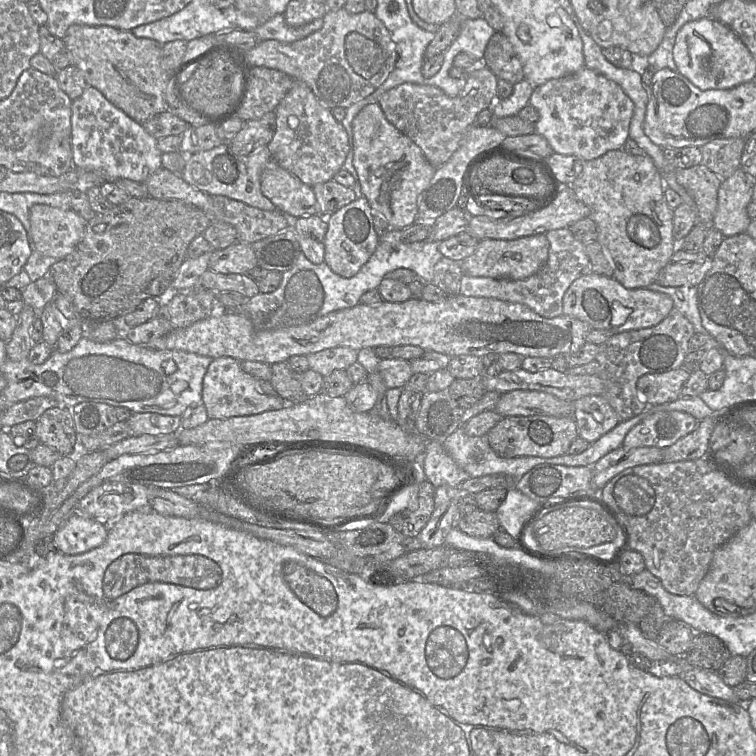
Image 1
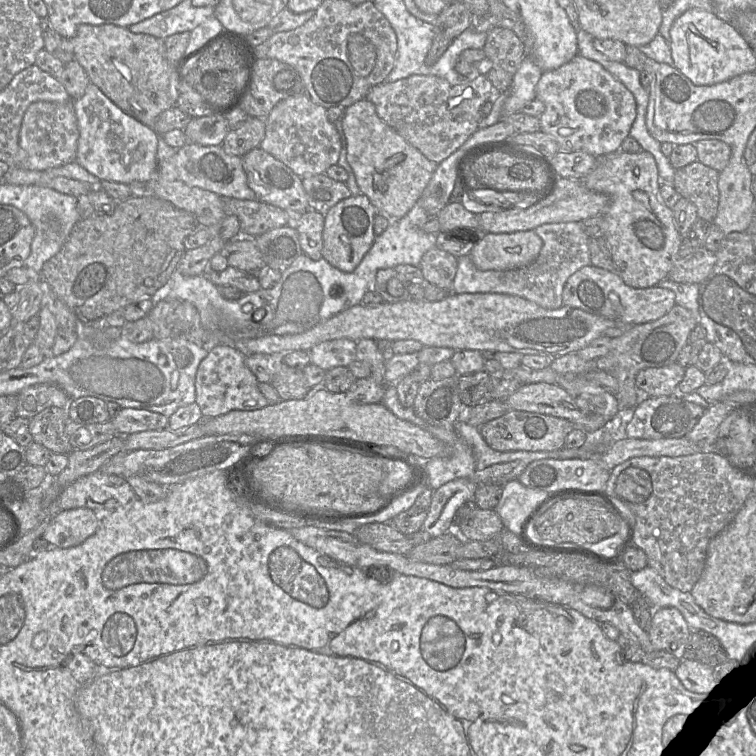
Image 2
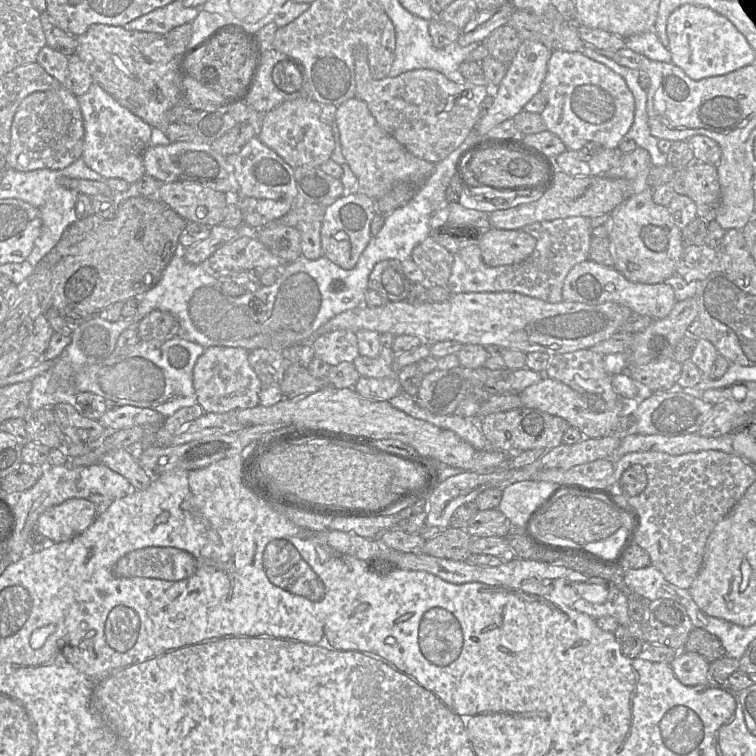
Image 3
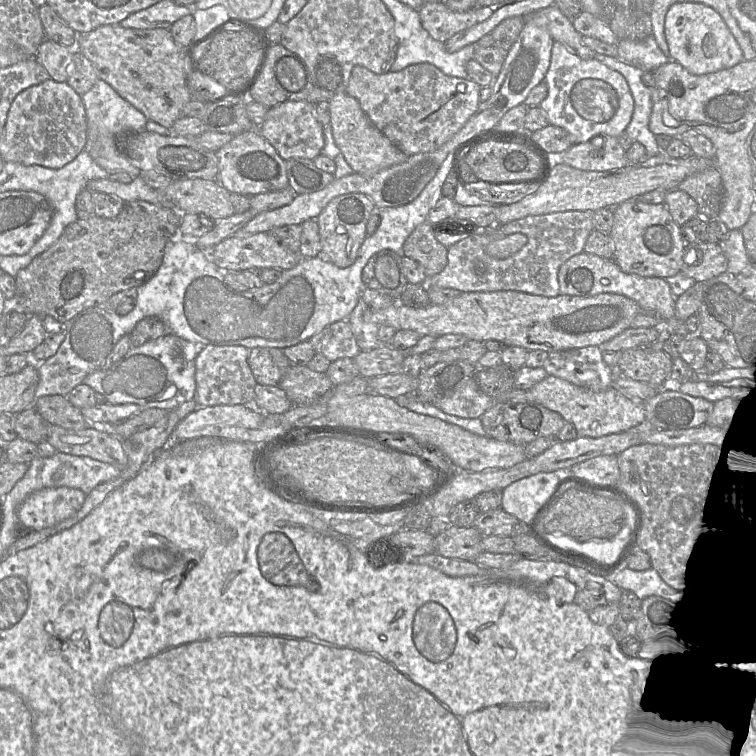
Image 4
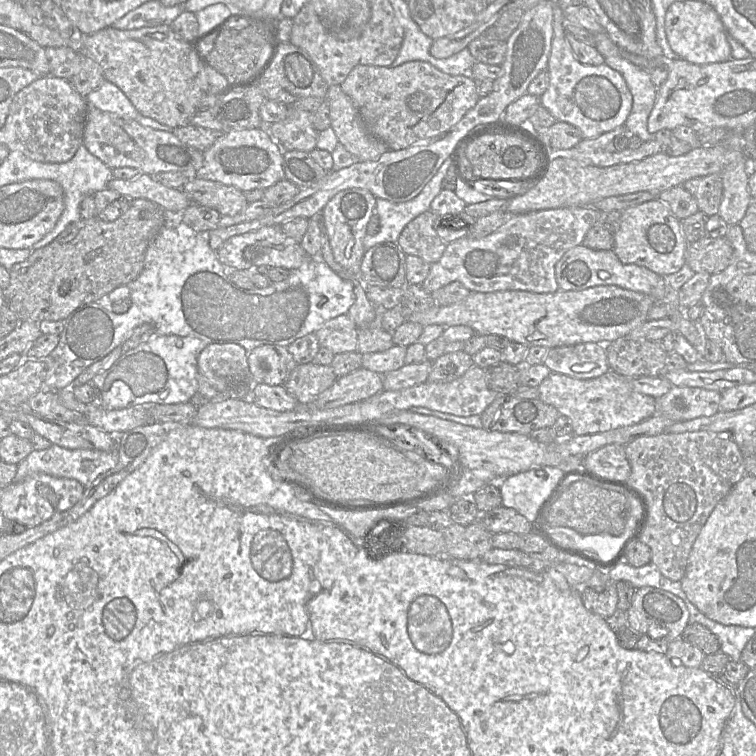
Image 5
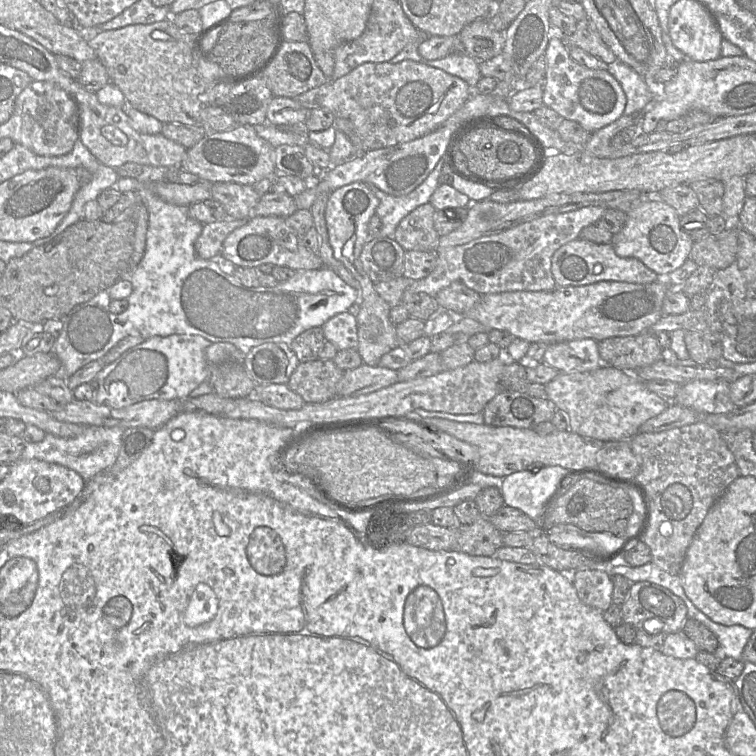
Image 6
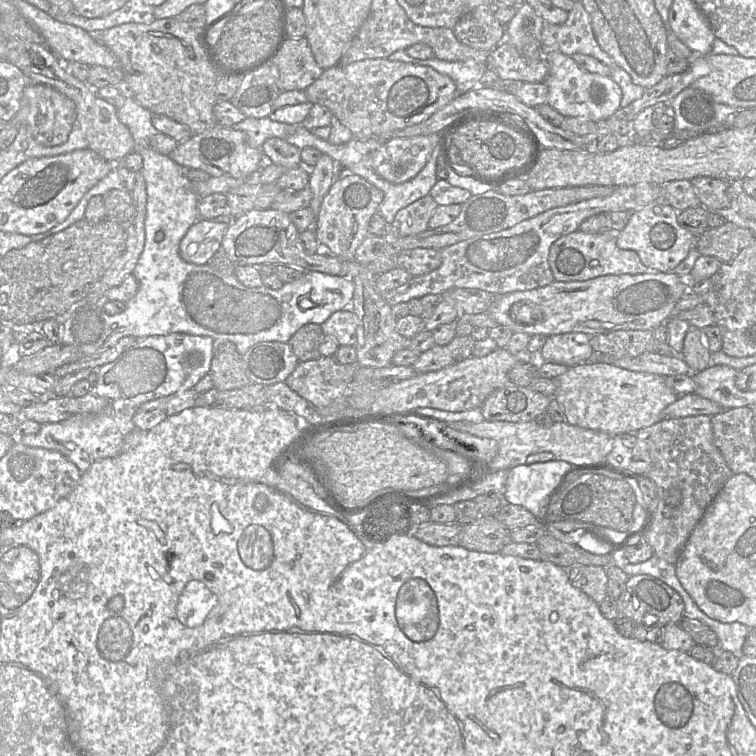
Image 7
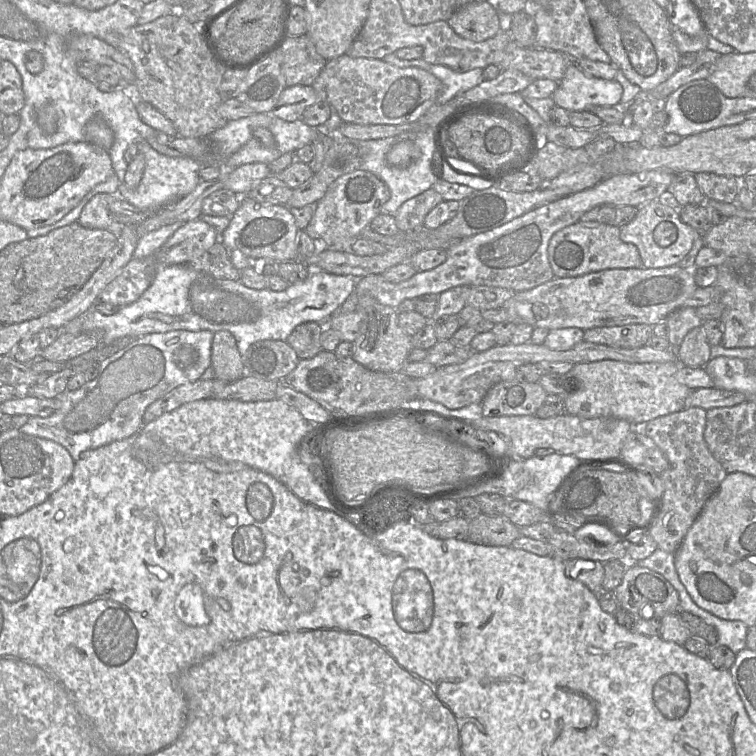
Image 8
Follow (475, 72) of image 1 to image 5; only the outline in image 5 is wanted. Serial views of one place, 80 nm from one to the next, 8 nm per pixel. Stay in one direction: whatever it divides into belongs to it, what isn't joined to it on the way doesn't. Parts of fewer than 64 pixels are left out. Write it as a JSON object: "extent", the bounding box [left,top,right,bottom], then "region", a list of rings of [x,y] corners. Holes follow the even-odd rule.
{"extent":[340,61,479,151],"region":[[[408,61],[398,67],[357,65],[340,87],[352,99],[367,130],[389,150],[398,151],[413,145],[427,145],[432,138],[455,126],[476,105],[479,99],[477,84],[465,76],[446,74],[428,62]]]}

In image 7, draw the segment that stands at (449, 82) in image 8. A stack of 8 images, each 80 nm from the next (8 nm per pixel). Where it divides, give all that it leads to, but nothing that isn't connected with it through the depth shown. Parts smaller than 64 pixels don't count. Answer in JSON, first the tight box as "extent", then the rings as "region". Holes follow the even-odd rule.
{"extent":[390,50,486,94],"region":[[[405,50],[392,53],[390,61],[400,61],[413,65],[428,66],[440,74],[450,77],[456,85],[457,94],[464,94],[480,85],[480,78],[486,71],[486,64],[476,62],[443,61],[436,58],[415,59],[409,56]]]}

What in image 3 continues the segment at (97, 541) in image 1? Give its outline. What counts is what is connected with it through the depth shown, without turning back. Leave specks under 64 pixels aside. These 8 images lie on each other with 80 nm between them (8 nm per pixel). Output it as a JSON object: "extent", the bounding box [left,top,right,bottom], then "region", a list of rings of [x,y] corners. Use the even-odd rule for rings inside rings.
{"extent":[36,498,96,543],"region":[[[82,498],[68,499],[44,511],[36,532],[53,543],[69,541],[83,533],[96,519],[96,505]]]}

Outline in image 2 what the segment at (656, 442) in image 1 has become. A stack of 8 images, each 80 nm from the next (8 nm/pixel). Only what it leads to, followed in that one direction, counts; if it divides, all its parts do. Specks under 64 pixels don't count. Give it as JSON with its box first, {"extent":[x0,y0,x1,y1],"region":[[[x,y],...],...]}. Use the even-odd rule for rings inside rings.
{"extent":[626,394,705,439],"region":[[[682,394],[670,396],[648,397],[635,408],[633,417],[626,427],[626,438],[634,439],[669,439],[682,438],[699,422],[705,409],[683,398]]]}

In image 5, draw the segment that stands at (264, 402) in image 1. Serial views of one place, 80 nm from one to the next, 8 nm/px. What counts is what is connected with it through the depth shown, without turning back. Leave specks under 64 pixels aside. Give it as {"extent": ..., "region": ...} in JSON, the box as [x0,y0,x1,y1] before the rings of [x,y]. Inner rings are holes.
{"extent":[197,343,252,401],"region":[[[233,343],[226,344],[208,344],[197,357],[197,381],[198,389],[197,393],[206,401],[211,401],[215,399],[231,399],[231,398],[221,398],[222,392],[233,382],[249,382],[252,381],[252,376],[249,371],[247,363],[246,350]]]}

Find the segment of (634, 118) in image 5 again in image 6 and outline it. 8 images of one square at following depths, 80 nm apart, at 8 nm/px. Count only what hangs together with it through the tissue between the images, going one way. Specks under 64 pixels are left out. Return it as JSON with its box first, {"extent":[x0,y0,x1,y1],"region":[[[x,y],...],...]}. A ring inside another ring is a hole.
{"extent":[608,60,656,115],"region":[[[616,60],[608,64],[608,72],[620,83],[626,95],[623,115],[647,111],[655,102],[656,87],[627,64]]]}

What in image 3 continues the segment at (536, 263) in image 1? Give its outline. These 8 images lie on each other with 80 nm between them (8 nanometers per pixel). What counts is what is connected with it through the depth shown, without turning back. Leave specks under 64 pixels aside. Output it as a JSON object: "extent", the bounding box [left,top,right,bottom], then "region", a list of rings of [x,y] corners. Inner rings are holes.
{"extent":[477,229,536,267],"region":[[[522,229],[479,230],[477,243],[484,263],[491,267],[517,264],[534,251],[536,240]]]}

